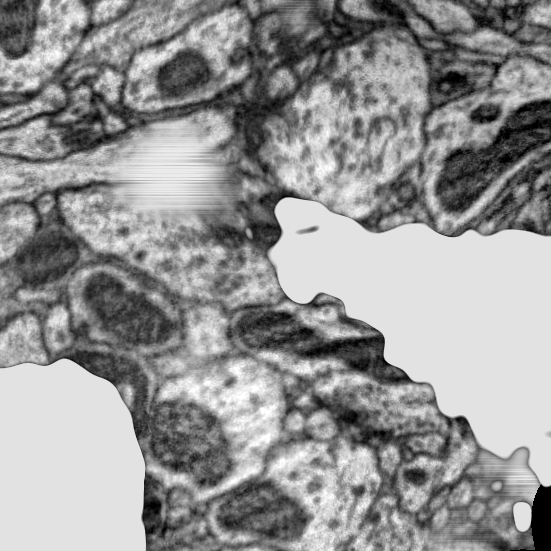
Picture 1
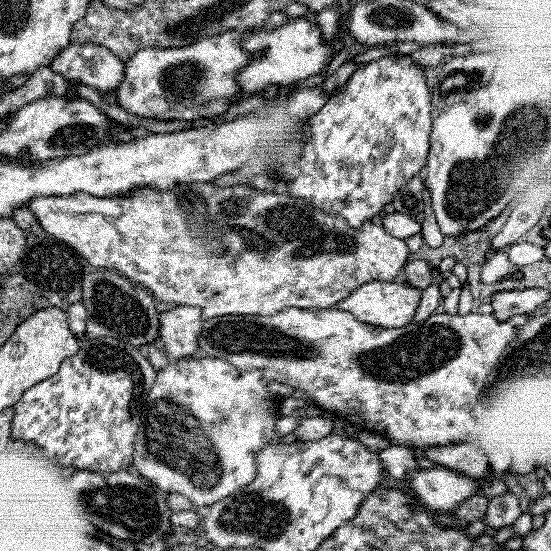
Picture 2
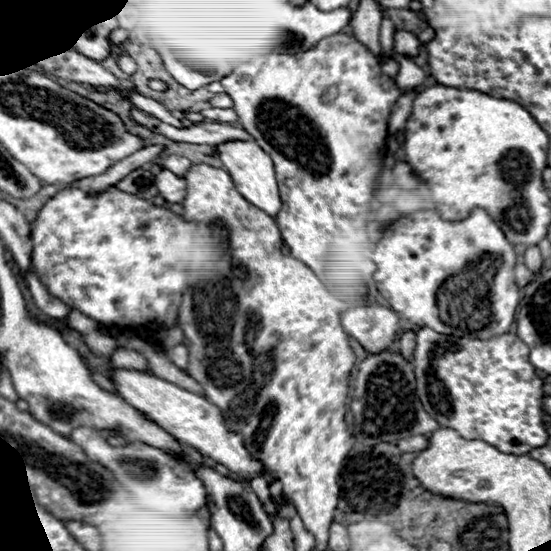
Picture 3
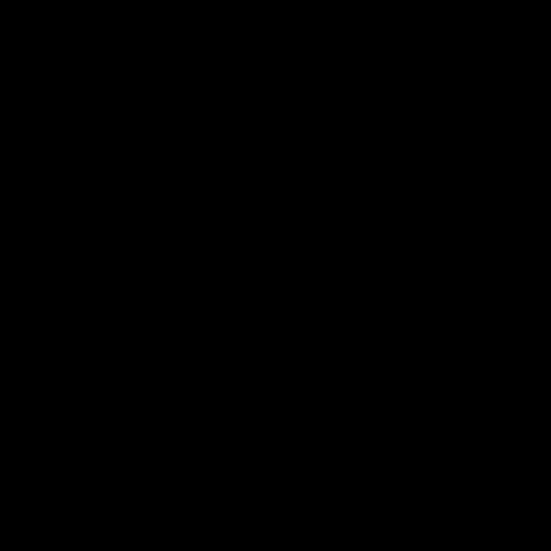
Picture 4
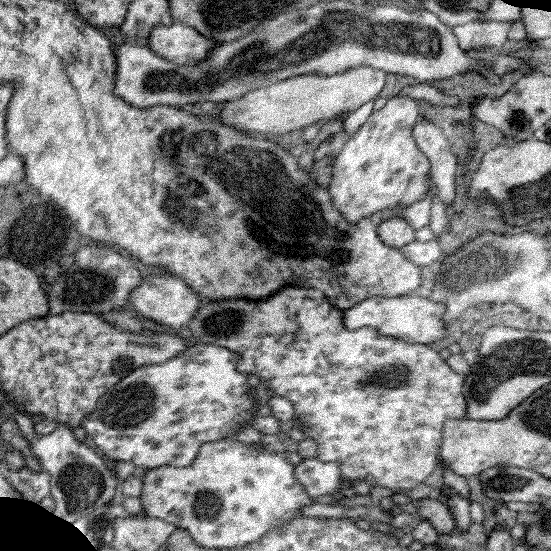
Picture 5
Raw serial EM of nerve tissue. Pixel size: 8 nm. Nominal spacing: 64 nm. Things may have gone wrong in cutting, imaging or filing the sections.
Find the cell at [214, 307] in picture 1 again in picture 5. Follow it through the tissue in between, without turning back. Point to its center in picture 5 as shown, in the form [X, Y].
[167, 300]

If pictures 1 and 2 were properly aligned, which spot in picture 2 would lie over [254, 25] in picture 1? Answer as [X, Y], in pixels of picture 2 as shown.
[275, 44]

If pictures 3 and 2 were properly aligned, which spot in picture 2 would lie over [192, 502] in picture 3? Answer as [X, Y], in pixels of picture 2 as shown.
[120, 92]

